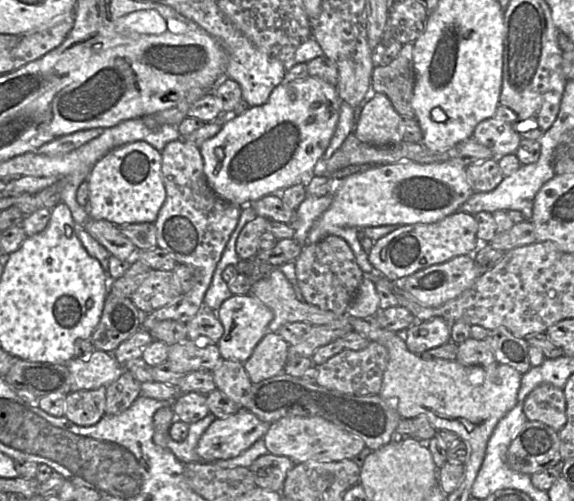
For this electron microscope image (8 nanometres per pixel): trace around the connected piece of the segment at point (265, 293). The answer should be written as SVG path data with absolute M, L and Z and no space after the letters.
M279 268L253 284L251 295L270 308L274 314L269 332L277 333L281 326L292 322L306 322L312 326L338 321L339 316L307 302L300 302L293 286Z

